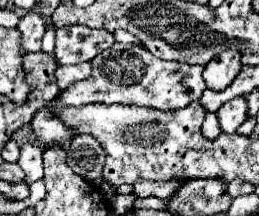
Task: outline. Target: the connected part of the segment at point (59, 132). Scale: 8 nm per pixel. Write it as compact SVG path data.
M47 104L43 110L39 110L33 116L33 132L37 136L37 142L41 146L51 146L51 144L61 144L65 140L73 138L73 132L67 130L61 120L57 120L51 114L51 104Z

